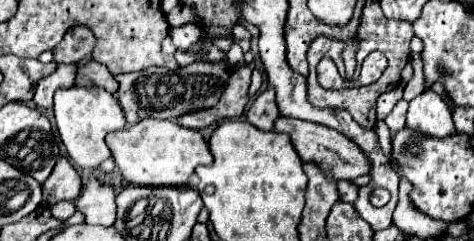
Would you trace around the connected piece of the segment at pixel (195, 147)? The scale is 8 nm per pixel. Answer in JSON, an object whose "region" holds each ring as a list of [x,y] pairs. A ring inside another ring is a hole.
{"region":[[[141,120],[135,126],[107,134],[107,146],[123,178],[139,186],[185,186],[199,164],[211,164],[213,156],[197,130],[179,126],[175,120]]]}

